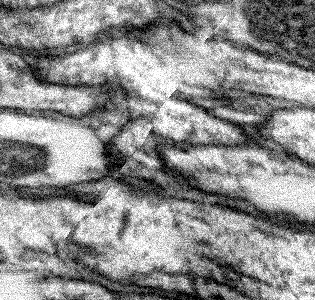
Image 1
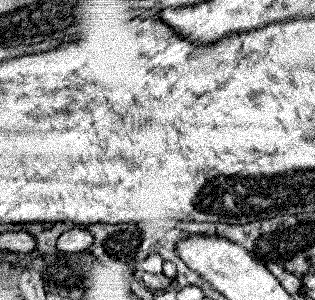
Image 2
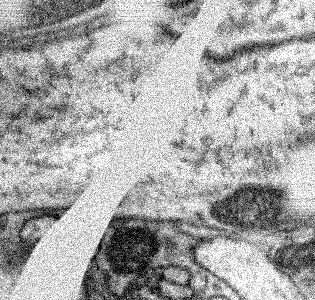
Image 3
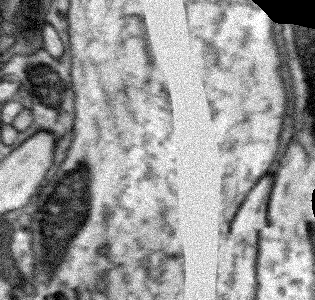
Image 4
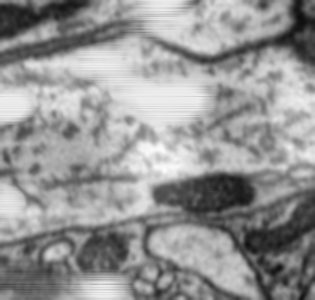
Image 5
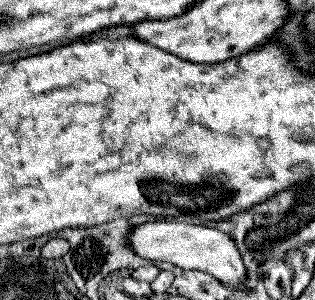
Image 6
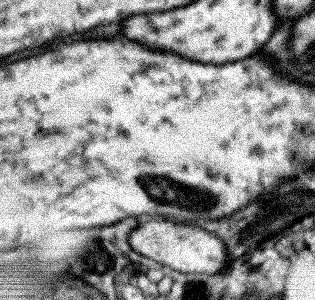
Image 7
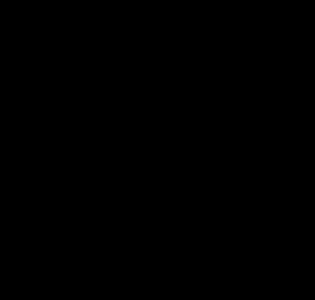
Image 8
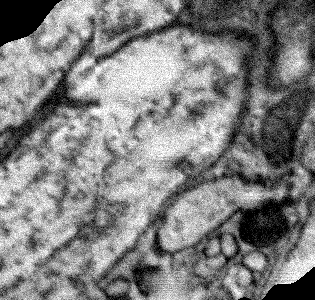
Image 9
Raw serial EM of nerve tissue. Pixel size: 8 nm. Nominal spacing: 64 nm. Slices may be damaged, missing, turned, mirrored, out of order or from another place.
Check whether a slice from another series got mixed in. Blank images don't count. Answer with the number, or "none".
1

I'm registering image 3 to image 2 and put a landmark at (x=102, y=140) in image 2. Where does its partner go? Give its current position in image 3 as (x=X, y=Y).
(x=83, y=132)

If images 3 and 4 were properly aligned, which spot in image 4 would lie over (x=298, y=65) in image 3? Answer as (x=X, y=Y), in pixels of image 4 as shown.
(x=239, y=284)

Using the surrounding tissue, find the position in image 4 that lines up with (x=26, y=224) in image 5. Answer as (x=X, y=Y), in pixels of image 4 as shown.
(x=77, y=17)

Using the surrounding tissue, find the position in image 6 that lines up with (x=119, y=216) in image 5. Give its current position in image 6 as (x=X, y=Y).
(x=114, y=211)

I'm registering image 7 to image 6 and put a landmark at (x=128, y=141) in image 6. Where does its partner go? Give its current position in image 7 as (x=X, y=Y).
(x=126, y=144)

